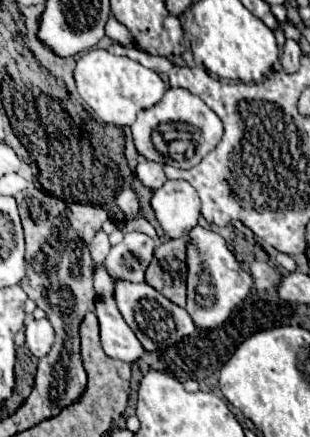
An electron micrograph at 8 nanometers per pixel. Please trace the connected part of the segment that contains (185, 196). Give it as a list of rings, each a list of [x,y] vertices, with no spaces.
[[[168,179],[160,189],[156,189],[152,209],[170,239],[184,237],[200,219],[198,193],[184,179]]]

